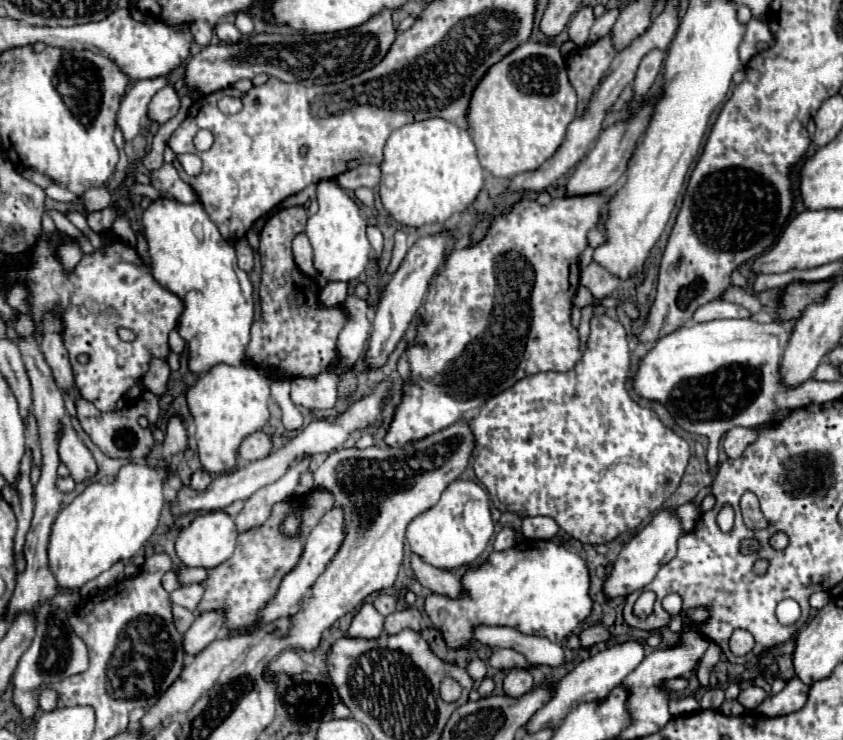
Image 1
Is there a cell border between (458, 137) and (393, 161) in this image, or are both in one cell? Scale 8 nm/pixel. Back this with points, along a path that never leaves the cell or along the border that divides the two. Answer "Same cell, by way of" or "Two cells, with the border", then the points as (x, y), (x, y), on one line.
Same cell, by way of (427, 153)

